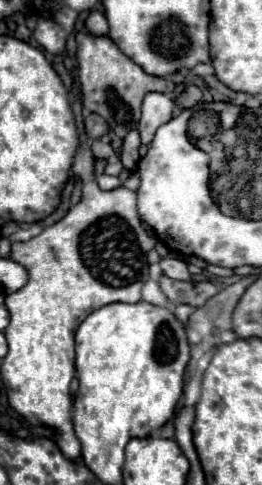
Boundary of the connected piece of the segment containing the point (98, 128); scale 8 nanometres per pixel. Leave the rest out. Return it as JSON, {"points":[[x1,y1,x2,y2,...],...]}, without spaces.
{"points":[[88,112,84,116,84,124,86,124,86,134,88,138,100,138,102,134,108,132,108,126,106,126,106,120,94,112]]}

